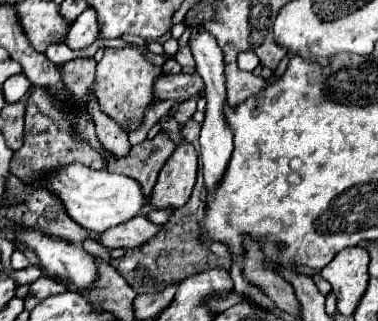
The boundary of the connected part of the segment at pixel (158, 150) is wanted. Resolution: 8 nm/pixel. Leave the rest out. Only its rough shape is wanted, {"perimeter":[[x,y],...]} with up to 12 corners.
{"perimeter":[[169,133],[133,145],[109,161],[111,173],[137,179],[149,199],[159,171],[177,145]]}

